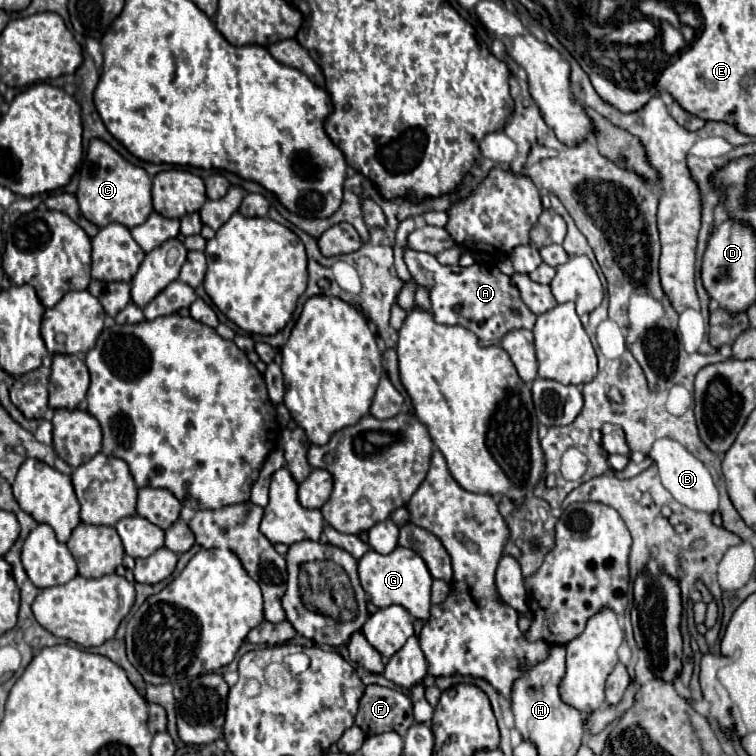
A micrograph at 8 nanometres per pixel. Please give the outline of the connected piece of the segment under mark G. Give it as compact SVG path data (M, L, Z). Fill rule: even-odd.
M396 546L390 554L378 554L376 550L368 550L360 560L358 560L358 574L362 580L362 588L370 596L370 602L376 608L386 608L392 604L404 606L410 616L428 620L430 618L430 586L432 586L432 576L428 572L426 562L410 548Z

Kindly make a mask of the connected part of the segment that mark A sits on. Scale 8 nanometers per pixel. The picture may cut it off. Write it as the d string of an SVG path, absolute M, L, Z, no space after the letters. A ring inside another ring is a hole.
M404 248L404 262L412 278L430 290L434 318L440 324L460 324L470 328L480 338L482 346L498 344L502 336L514 328L534 326L536 316L526 308L526 304L522 304L518 288L510 288L510 278L502 274L494 264L478 262L468 268L442 266L432 254L416 252L410 248Z

